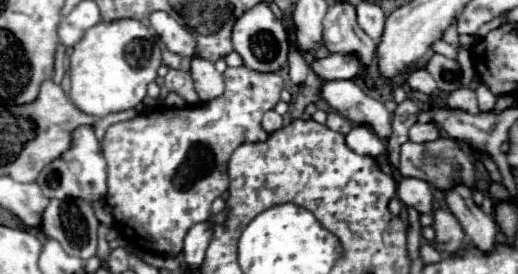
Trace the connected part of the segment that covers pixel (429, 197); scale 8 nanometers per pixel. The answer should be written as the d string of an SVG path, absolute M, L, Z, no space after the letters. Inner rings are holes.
M403 178L399 182L397 196L405 206L415 208L417 212L433 212L433 188L429 182L419 178Z

